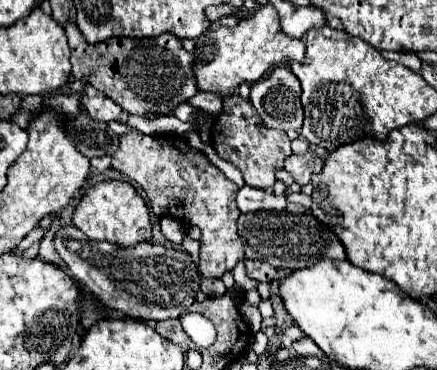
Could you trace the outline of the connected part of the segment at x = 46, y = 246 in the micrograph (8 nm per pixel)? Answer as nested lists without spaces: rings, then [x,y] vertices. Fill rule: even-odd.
[[[56,214],[52,219],[49,231],[46,232],[45,237],[41,240],[38,257],[44,261],[56,264],[66,272],[68,268],[57,254],[53,244],[55,234],[59,228],[61,228],[60,215]]]

